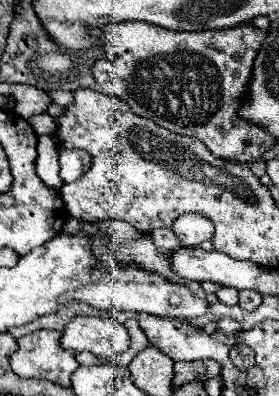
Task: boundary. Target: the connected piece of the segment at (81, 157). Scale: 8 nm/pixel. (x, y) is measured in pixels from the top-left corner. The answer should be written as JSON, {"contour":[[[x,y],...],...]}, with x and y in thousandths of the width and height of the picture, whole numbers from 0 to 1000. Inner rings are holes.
{"contour":[[[211,384],[211,414],[226,465],[254,465],[326,424],[326,394],[312,384]]]}

